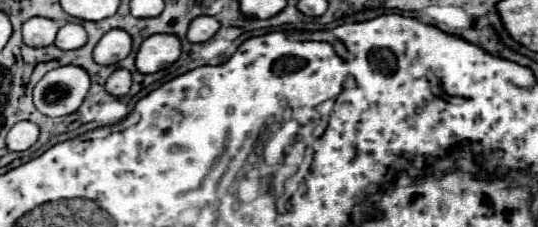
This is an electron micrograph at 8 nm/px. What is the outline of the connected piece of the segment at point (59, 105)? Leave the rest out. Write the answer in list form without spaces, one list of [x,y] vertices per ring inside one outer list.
[[[65,65],[49,71],[33,89],[35,107],[47,117],[63,117],[79,109],[89,91],[85,69]]]

